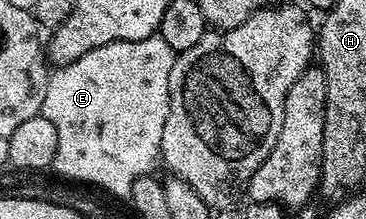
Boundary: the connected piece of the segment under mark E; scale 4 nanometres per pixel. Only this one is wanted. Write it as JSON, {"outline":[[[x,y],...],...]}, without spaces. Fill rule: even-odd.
{"outline":[[[155,33],[140,41],[116,41],[84,53],[74,63],[67,63],[46,80],[46,92],[42,102],[45,119],[56,125],[56,157],[53,170],[103,187],[110,195],[129,196],[132,185],[141,175],[151,174],[160,159],[160,148],[164,137],[164,125],[170,108],[168,77],[172,73],[175,52],[168,41]]]}

